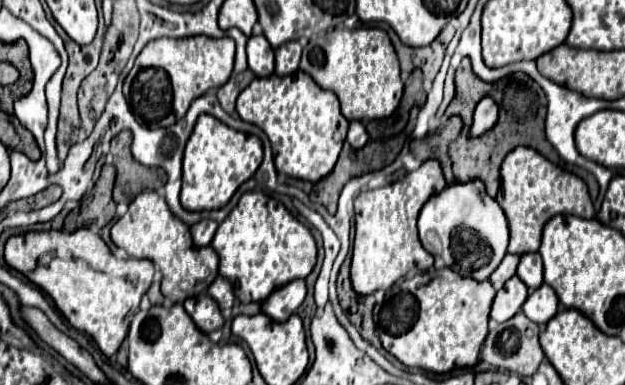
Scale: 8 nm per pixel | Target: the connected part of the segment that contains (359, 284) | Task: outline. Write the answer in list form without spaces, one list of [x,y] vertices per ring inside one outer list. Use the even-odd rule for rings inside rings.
[[[426,160],[418,170],[408,172],[404,180],[388,184],[378,190],[362,192],[356,202],[356,238],[352,250],[352,286],[358,294],[366,296],[378,288],[390,288],[398,278],[406,276],[412,268],[428,270],[434,256],[428,254],[418,238],[416,220],[432,194],[446,186],[438,160]]]

